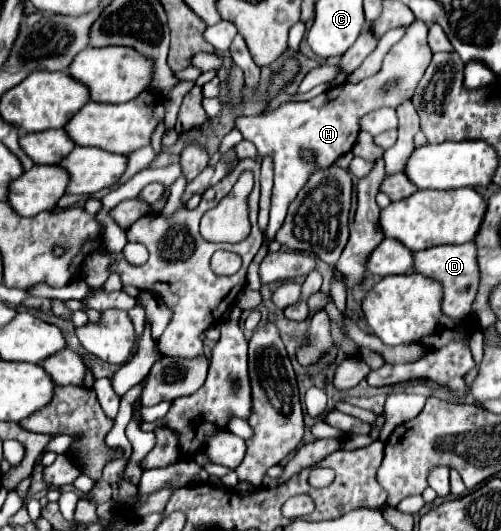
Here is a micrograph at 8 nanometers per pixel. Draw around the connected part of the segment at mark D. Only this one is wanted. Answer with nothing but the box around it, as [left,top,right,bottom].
[414,244,480,320]

